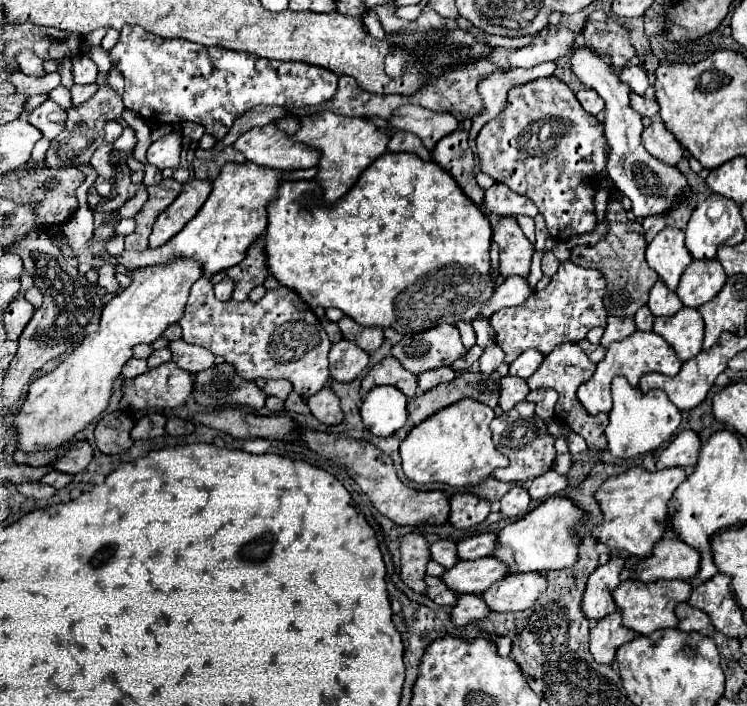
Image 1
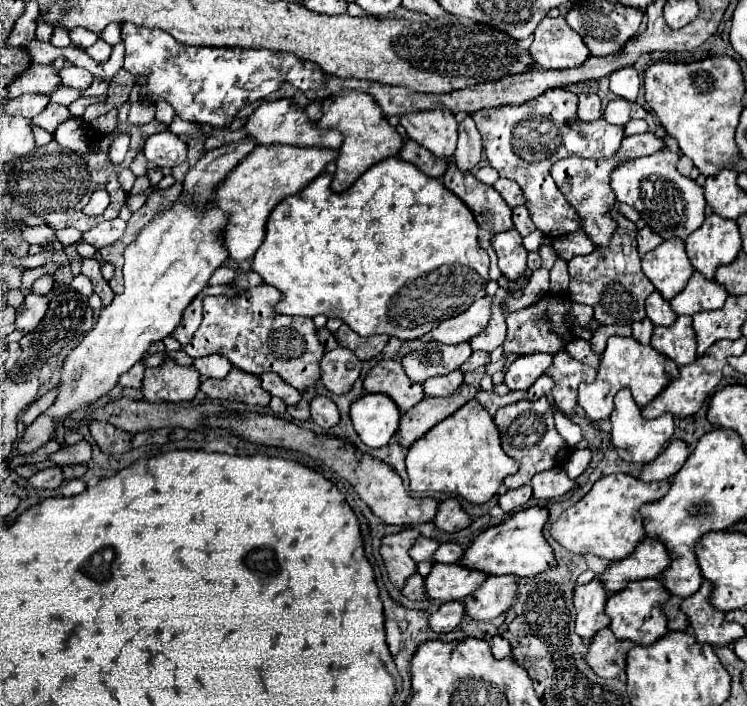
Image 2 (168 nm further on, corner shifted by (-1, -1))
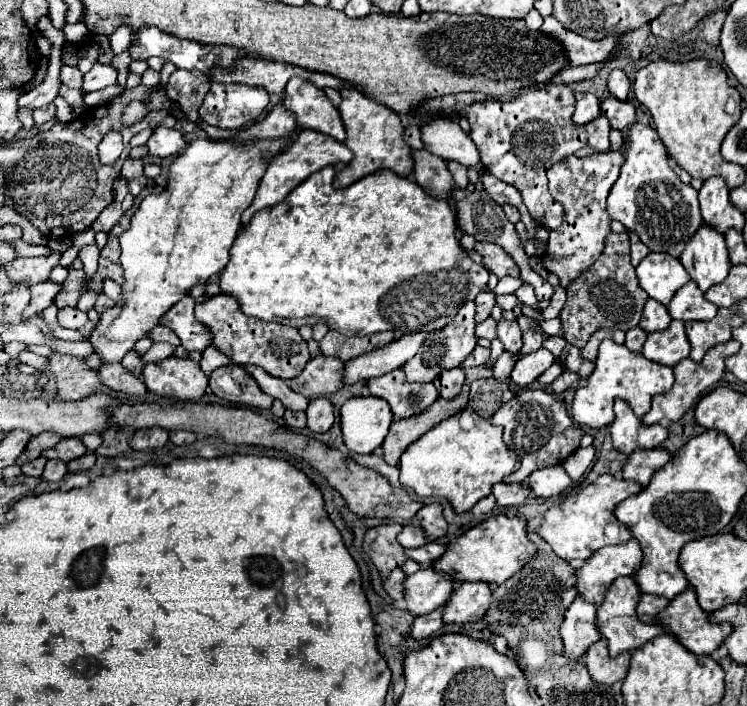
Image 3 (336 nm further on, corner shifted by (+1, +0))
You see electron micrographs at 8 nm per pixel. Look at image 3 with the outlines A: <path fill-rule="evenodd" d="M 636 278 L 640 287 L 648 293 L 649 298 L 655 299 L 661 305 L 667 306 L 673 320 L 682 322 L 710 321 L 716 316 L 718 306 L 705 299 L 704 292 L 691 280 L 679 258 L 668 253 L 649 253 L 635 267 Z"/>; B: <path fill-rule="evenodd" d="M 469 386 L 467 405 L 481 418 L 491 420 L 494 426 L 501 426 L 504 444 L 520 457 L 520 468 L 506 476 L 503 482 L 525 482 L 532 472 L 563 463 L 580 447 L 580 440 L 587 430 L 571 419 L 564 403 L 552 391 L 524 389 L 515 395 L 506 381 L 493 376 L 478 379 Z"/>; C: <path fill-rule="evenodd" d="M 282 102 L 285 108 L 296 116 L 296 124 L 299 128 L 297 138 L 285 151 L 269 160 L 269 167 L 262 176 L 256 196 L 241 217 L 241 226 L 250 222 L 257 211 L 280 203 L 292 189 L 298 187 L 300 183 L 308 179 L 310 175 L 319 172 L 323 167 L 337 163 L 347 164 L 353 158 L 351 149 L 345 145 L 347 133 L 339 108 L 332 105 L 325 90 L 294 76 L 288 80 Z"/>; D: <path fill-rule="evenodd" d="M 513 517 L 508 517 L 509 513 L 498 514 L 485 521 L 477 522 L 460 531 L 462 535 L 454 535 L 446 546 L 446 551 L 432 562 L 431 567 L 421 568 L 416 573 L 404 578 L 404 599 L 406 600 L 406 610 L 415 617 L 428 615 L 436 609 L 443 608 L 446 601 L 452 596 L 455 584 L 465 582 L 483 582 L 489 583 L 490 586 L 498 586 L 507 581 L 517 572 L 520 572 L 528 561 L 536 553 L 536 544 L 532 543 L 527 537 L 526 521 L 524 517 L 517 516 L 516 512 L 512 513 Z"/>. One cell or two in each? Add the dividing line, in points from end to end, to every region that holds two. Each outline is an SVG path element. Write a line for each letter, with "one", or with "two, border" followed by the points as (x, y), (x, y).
A: two, border (691, 280), (686, 282), (673, 295), (668, 305)
B: two, border (515, 395), (502, 406), (491, 419)
C: two, border (299, 129), (309, 128), (316, 130), (344, 142)
D: two, border (430, 568), (442, 571), (455, 583)

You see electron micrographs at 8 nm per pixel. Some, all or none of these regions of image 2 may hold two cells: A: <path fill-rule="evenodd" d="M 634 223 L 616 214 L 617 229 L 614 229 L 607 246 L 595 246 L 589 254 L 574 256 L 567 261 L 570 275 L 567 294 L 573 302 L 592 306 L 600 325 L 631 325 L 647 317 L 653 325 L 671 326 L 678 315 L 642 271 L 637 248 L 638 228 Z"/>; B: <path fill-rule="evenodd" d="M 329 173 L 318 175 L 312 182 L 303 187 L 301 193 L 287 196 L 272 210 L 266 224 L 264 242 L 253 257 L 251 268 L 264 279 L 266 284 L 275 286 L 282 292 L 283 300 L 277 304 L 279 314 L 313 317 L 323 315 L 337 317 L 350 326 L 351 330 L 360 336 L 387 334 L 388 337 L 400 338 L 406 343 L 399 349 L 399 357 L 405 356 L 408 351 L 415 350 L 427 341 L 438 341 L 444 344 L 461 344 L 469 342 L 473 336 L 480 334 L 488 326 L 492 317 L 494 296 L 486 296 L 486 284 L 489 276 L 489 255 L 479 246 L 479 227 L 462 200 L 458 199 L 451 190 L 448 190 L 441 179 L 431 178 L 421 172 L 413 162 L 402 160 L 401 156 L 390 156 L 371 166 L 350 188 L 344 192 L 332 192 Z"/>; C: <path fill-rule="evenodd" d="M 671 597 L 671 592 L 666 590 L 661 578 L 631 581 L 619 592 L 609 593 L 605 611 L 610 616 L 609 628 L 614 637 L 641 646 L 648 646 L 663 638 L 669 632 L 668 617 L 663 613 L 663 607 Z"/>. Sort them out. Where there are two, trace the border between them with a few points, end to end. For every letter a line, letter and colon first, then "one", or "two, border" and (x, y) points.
A: two, border (655, 289), (644, 301), (644, 313), (646, 316)
B: two, border (485, 296), (480, 295), (468, 309), (448, 317), (421, 337), (406, 342)
C: one

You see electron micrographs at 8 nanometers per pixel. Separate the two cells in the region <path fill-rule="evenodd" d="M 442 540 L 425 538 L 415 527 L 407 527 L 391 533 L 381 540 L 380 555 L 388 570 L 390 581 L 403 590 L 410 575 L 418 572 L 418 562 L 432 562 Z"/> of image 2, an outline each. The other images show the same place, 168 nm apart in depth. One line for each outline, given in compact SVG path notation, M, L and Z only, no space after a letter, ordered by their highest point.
M407 527L401 530L401 532L399 531L395 534L391 533L381 540L380 555L382 555L384 564L388 570L388 575L390 577L389 582L398 590L402 591L410 575L414 575L418 572L417 562L411 558L409 551L419 536L421 536L419 530L415 527Z
M419 536L414 545L411 547L409 554L411 558L418 562L432 562L434 553L441 546L442 540L425 538Z

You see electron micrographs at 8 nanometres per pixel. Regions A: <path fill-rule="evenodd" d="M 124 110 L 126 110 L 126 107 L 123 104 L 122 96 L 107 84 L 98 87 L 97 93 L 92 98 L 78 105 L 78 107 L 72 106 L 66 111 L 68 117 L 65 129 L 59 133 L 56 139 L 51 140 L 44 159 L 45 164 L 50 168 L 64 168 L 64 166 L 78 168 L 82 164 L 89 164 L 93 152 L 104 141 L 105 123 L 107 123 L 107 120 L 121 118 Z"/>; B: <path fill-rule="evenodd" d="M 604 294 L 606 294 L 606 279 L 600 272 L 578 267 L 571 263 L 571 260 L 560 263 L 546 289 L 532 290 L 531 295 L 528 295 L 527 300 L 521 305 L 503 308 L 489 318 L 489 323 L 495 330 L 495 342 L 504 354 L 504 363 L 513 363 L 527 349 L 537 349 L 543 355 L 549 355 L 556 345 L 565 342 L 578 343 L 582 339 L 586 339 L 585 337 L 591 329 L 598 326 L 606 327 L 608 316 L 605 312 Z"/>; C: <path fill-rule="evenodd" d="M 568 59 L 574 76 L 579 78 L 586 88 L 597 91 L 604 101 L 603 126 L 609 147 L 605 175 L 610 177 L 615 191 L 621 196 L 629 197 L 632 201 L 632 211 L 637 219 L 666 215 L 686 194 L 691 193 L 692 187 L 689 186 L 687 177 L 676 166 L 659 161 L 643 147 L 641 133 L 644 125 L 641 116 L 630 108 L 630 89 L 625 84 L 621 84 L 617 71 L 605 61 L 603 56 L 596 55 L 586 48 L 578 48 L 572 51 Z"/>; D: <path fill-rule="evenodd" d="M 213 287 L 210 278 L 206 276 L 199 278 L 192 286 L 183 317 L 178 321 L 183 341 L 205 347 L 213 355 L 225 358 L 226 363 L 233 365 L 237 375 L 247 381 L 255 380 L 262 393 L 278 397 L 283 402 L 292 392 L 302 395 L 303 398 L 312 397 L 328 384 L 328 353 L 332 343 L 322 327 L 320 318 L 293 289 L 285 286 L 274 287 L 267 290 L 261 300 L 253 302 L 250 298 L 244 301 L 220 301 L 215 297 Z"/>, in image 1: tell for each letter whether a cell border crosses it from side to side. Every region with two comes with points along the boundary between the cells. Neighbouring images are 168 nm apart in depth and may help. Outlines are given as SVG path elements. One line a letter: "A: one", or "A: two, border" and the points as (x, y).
A: one
B: one
C: one
D: two, border (255, 380), (260, 376), (286, 378), (292, 384), (294, 391)

